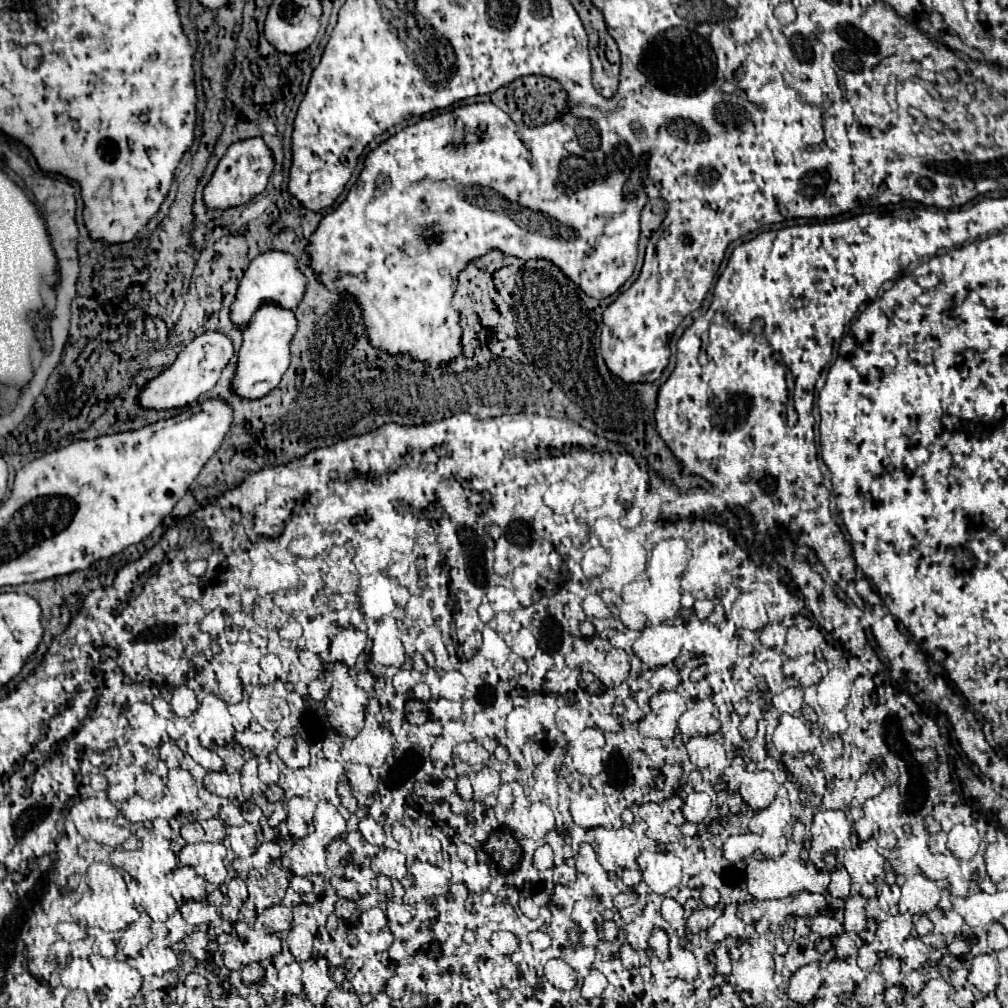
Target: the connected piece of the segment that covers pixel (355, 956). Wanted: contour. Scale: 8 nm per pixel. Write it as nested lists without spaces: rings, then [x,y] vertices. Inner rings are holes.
[[[340,922],[336,929],[337,935],[324,939],[319,933],[315,936],[315,960],[325,958],[329,964],[329,972],[334,966],[343,966],[347,970],[347,978],[358,995],[374,995],[384,989],[387,976],[384,971],[389,971],[392,964],[388,957],[388,946],[391,946],[392,935],[389,931],[367,933],[360,926],[347,928]],[[325,947],[325,953],[322,953]],[[357,964],[357,965],[356,965]]]

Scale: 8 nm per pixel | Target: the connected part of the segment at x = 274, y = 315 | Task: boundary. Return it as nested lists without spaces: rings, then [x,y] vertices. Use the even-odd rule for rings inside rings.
[[[265,304],[255,312],[251,324],[243,332],[243,344],[239,348],[239,360],[237,360],[237,368],[231,382],[233,392],[237,396],[247,400],[263,398],[267,396],[267,392],[271,392],[279,384],[281,376],[285,374],[291,362],[289,344],[295,332],[297,332],[297,320],[293,310],[283,310],[279,306]]]

